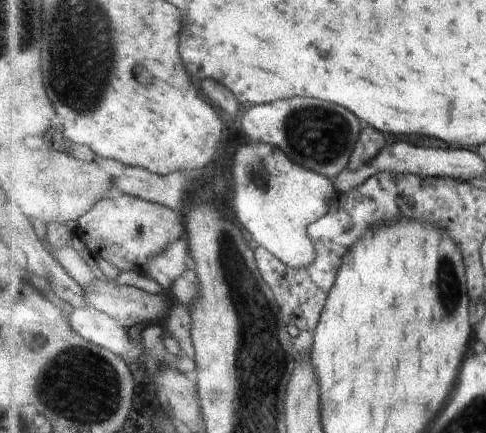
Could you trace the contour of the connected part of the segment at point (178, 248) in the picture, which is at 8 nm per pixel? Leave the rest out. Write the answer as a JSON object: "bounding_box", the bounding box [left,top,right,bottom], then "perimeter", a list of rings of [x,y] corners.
{"bounding_box":[149,240,194,292],"perimeter":[[[177,240],[167,252],[153,260],[149,267],[150,277],[161,284],[165,291],[170,292],[175,280],[194,267],[192,260],[189,240]]]}

